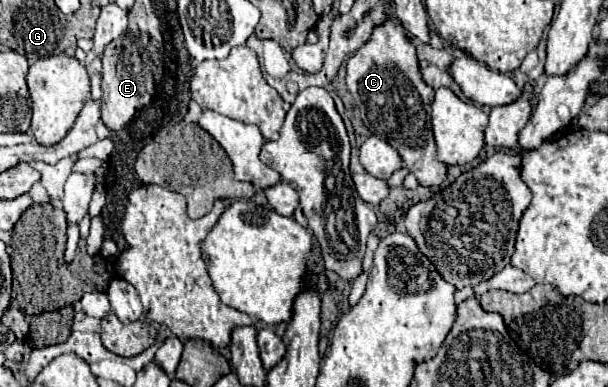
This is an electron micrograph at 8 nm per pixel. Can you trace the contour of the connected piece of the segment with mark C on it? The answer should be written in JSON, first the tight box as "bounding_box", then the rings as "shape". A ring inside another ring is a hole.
{"bounding_box":[345,17,447,185],"shape":[[[387,17],[385,23],[373,29],[369,41],[349,57],[345,79],[367,129],[385,139],[399,153],[419,185],[441,185],[447,177],[447,165],[435,157],[435,141],[431,141],[431,103],[435,91],[423,81],[415,47],[405,37],[405,29],[397,19]],[[407,83],[411,83],[411,97],[403,95]]]}

